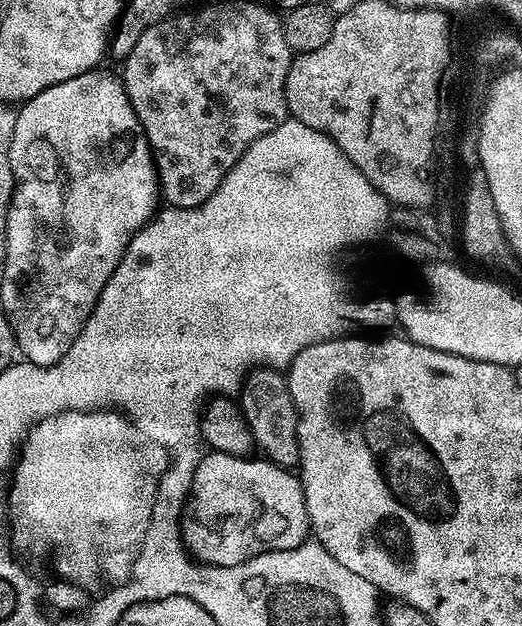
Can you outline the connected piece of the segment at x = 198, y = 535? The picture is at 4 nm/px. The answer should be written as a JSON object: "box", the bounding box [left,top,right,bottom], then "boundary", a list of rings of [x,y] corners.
{"box":[181,451,308,566],"boundary":[[[208,451],[197,466],[181,527],[184,546],[200,564],[237,566],[266,552],[293,550],[308,539],[305,494],[298,475],[281,464],[271,463],[266,458],[255,459],[251,456],[234,456]]]}

